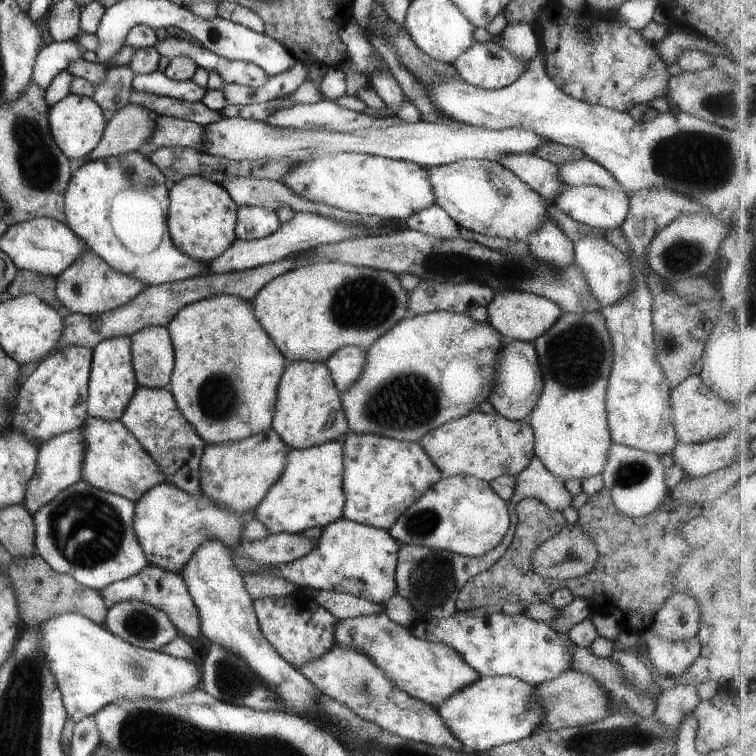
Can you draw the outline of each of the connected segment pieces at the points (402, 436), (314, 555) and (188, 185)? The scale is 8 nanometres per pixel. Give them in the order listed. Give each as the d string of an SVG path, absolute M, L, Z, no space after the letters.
M434 311L404 317L370 346L360 378L340 393L350 430L402 441L419 441L441 424L470 414L478 403L454 404L441 387L443 370L458 355L470 356L478 362L481 374L486 378L478 399L482 404L487 395L492 394L496 354L502 346L502 336L490 322L477 321L467 313Z
M343 516L323 528L316 546L306 556L286 564L270 566L254 562L252 558L236 556L234 547L230 547L230 558L234 568L240 574L278 574L296 587L304 586L307 590L320 589L336 593L350 593L376 604L386 603L396 595L396 565L399 542L396 542L387 530L366 526L344 518Z
M188 176L169 184L167 226L176 248L198 262L208 264L218 258L235 240L238 205L230 193L202 176Z

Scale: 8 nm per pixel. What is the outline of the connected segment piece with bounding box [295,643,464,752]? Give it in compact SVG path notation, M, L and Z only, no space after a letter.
M334 643L332 650L328 650L326 654L295 668L300 670L300 674L306 676L322 694L348 706L356 716L360 716L366 722L374 722L376 726L404 740L430 744L434 748L448 748L454 752L464 749L464 745L448 730L448 726L440 718L436 707L400 690L396 682L386 678L386 674L376 666L376 662L368 654L356 648L344 648Z

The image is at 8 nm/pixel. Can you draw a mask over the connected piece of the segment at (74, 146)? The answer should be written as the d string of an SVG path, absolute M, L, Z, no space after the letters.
M72 93L49 108L48 120L49 132L52 133L54 142L75 165L100 144L107 124L102 108L92 97Z

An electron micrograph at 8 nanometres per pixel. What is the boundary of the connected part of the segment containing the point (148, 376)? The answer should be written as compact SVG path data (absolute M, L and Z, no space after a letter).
M146 326L132 337L133 366L140 387L168 388L175 350L165 326Z

